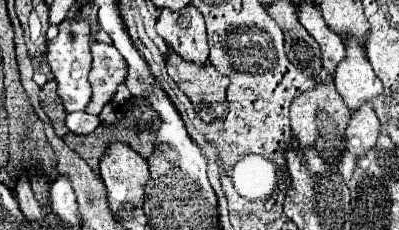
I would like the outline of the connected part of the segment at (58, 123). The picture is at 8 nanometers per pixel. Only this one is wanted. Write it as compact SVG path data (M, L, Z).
M49 80L43 88L41 88L41 106L45 110L45 114L49 116L53 130L57 136L65 136L69 132L69 128L65 126L65 106L57 94L57 82Z

